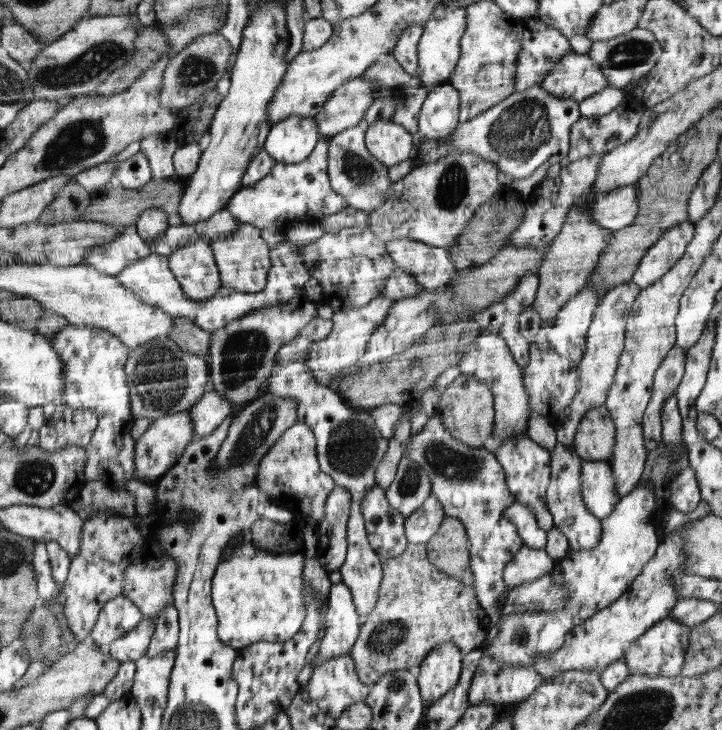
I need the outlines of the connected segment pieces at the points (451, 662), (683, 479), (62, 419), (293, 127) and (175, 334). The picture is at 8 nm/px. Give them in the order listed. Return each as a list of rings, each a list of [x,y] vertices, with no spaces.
[[[443,642],[428,653],[417,669],[423,706],[429,707],[459,684],[463,654],[453,642]]]
[[[686,464],[679,476],[671,481],[669,499],[672,508],[683,513],[693,511],[702,501],[695,470],[689,464]]]
[[[57,404],[54,413],[39,428],[39,446],[42,450],[56,452],[66,446],[86,448],[92,440],[92,432],[99,424],[97,414],[84,414],[66,404]]]
[[[292,116],[272,124],[264,149],[277,164],[295,165],[308,158],[321,138],[314,117]]]
[[[172,317],[174,326],[170,339],[176,343],[183,351],[190,352],[209,363],[210,341],[212,333],[202,330],[200,326],[181,317]]]

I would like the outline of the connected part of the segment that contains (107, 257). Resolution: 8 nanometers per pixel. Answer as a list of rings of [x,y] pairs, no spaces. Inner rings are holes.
[[[135,225],[122,227],[122,230],[121,236],[95,246],[82,264],[92,265],[104,274],[116,276],[126,265],[151,253]]]

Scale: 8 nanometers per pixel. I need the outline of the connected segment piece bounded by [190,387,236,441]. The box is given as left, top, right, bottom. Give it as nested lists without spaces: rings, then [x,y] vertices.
[[[211,387],[191,408],[190,414],[195,426],[193,429],[196,430],[195,437],[192,438],[193,441],[206,438],[214,432],[216,427],[225,427],[236,415],[233,404],[224,398],[224,395],[217,394]]]

